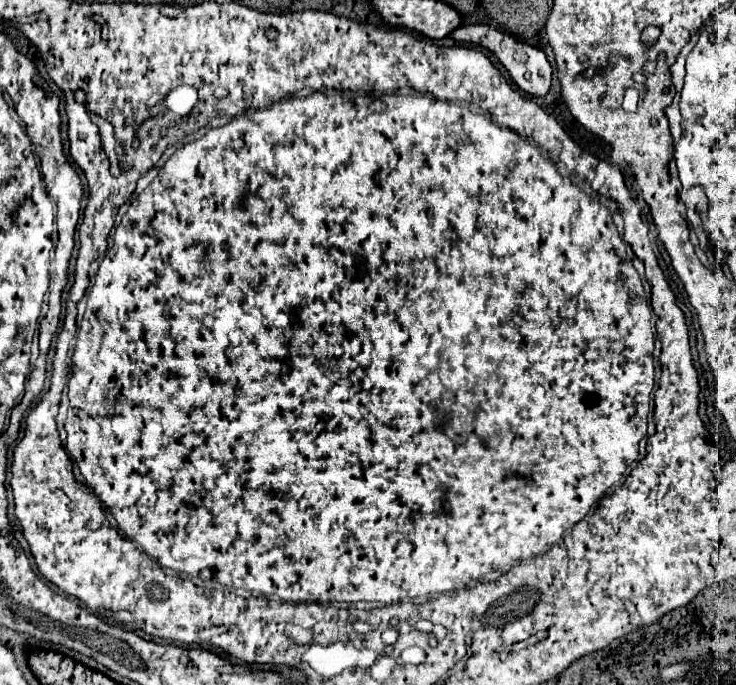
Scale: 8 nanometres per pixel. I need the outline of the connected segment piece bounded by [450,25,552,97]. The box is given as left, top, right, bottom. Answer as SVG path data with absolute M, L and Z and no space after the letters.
M462 25L450 37L456 39L456 41L462 41L462 43L474 43L474 45L480 45L480 47L492 51L498 57L498 61L506 67L510 77L516 81L516 85L522 91L526 91L528 95L542 97L542 95L546 95L550 91L552 67L550 67L544 51L528 45L526 41L522 41L522 39L510 35L510 33L504 33L500 29L494 29L490 25Z

